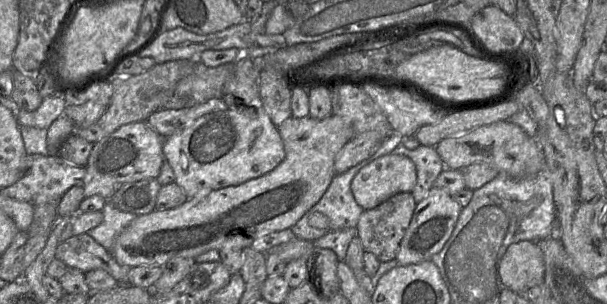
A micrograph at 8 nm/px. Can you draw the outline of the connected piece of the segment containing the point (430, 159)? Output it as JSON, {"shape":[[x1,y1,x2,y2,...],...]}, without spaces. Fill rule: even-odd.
{"shape":[[399,145,391,153,404,155,414,162,417,182,411,193,416,203,427,197,438,176,448,169,438,155,435,146,419,145,416,149,409,150,404,145]]}

